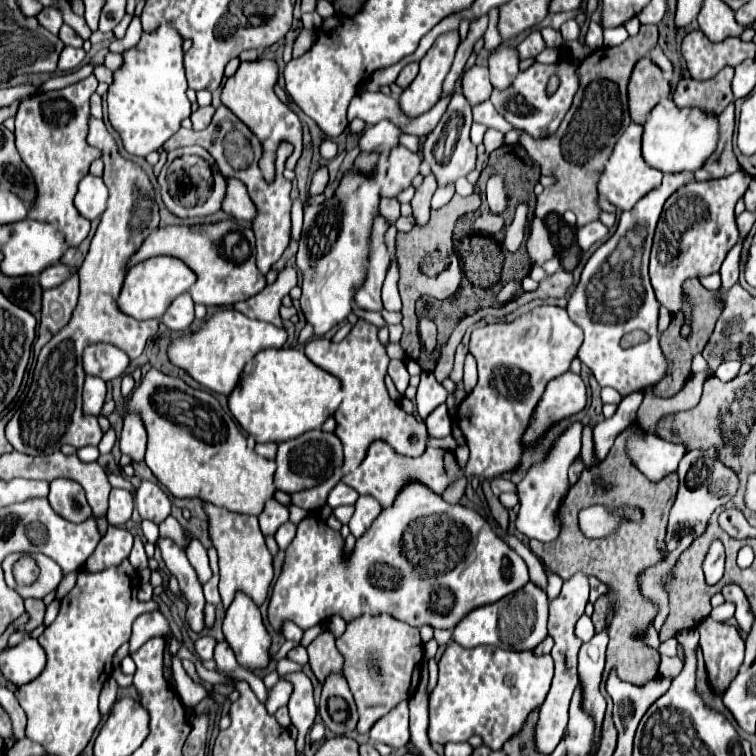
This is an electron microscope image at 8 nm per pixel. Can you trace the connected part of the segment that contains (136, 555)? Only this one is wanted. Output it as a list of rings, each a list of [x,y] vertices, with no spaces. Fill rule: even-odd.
[[[135,537],[135,545],[133,545],[133,551],[131,551],[128,559],[131,561],[131,565],[135,565],[137,571],[147,569],[147,555],[143,551],[143,541],[139,537]]]

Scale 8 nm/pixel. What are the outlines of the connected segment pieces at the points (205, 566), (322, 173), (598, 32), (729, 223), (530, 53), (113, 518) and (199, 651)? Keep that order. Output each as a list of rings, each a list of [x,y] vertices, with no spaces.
[[[191,539],[191,543],[185,549],[189,563],[199,575],[199,581],[207,583],[211,579],[211,569],[209,569],[209,559],[207,559],[207,549],[201,545],[199,539]]]
[[[319,167],[319,169],[313,173],[311,185],[309,185],[309,197],[323,193],[323,189],[325,189],[327,181],[329,181],[329,175],[327,175],[327,167]]]
[[[590,22],[585,36],[585,44],[593,51],[603,47],[603,28],[599,23]]]
[[[741,169],[729,177],[713,181],[693,181],[673,193],[663,207],[661,219],[657,223],[653,249],[651,249],[651,285],[655,289],[657,301],[671,313],[683,307],[681,285],[687,277],[703,277],[717,273],[727,253],[739,241],[739,229],[735,223],[735,203],[747,191],[751,177]]]
[[[533,29],[533,31],[529,33],[529,37],[517,45],[517,49],[519,49],[521,59],[537,57],[537,55],[545,49],[545,43],[543,43],[543,37],[541,37],[539,29]]]
[[[113,489],[109,495],[109,511],[107,521],[109,525],[123,525],[131,519],[133,513],[133,497],[125,489]]]
[[[203,635],[195,641],[195,655],[203,661],[213,659],[213,649],[215,649],[215,639],[211,635]]]

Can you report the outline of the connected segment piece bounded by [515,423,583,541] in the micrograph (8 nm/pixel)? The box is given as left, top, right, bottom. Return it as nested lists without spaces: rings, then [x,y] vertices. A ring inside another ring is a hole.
[[[573,423],[557,441],[557,445],[553,447],[553,451],[547,455],[547,459],[543,463],[535,463],[527,477],[517,483],[517,495],[519,499],[523,499],[517,519],[515,519],[515,527],[519,533],[523,533],[527,539],[537,539],[537,541],[553,541],[559,535],[559,519],[557,519],[557,511],[561,501],[565,499],[567,491],[569,491],[569,481],[567,481],[567,469],[571,465],[571,461],[575,459],[575,455],[581,451],[581,431],[583,425],[581,423]]]

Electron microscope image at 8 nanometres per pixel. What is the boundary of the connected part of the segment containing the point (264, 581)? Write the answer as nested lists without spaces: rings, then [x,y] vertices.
[[[205,503],[205,511],[209,515],[211,541],[219,553],[219,569],[221,569],[219,593],[221,593],[223,607],[227,609],[231,605],[237,591],[245,593],[247,597],[251,597],[251,601],[257,607],[261,607],[267,599],[269,585],[273,581],[273,555],[269,553],[269,549],[265,545],[265,537],[259,529],[257,517],[233,513],[229,509],[215,507],[211,503]]]

